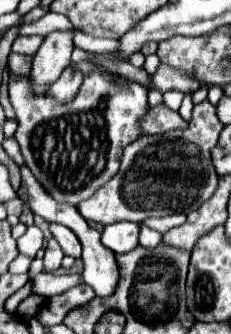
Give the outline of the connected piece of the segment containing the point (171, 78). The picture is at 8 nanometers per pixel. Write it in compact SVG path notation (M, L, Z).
M159 65L155 75L151 75L151 87L165 93L169 89L179 89L183 93L187 93L187 89L195 91L201 83L191 81L185 73L179 73L177 69L171 69L167 65Z

